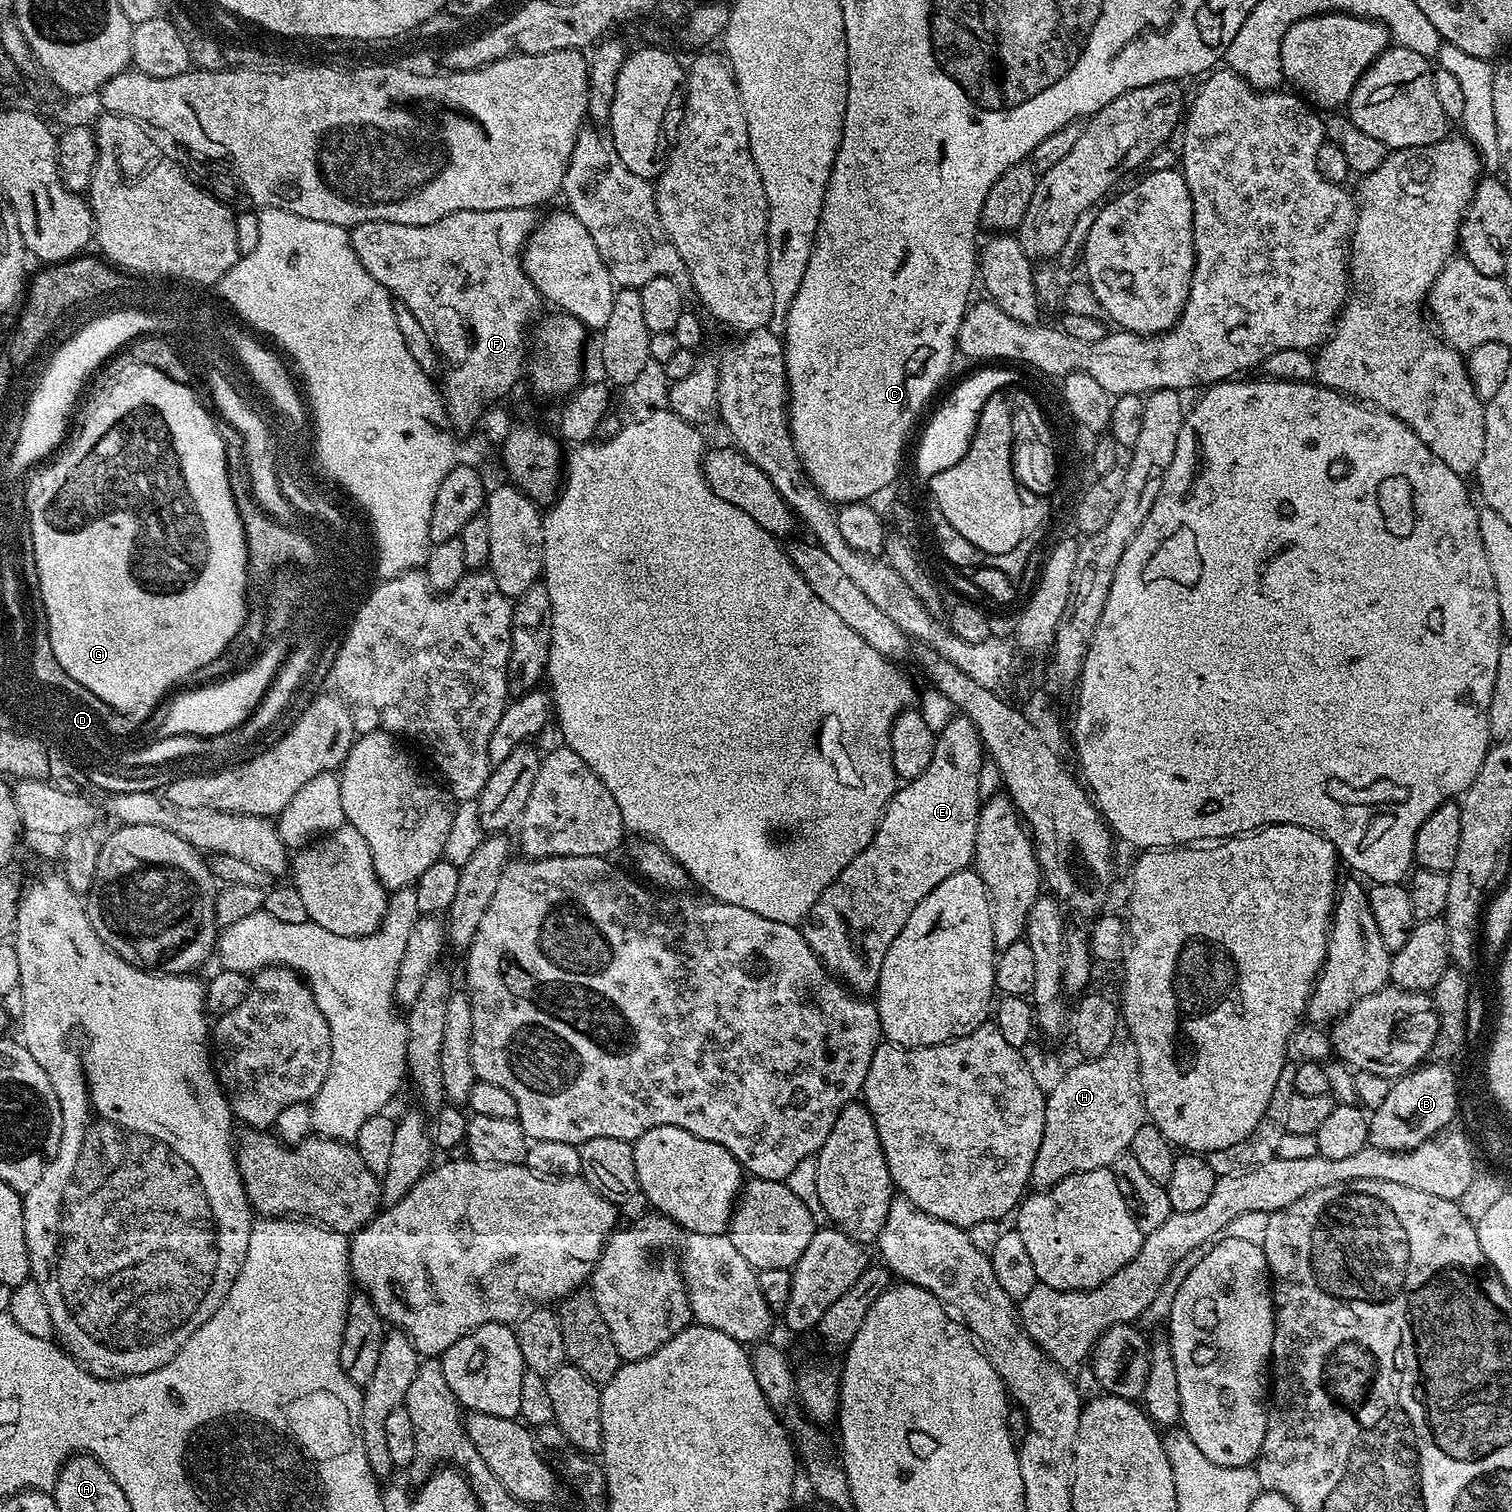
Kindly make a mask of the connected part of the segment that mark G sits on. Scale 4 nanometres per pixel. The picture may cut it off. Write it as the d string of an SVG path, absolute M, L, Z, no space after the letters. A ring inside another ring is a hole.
M133 363L110 373L92 393L87 393L88 405L79 409L80 425L77 428L75 425L67 433L66 439L48 462L52 464L45 463L45 468L41 467L33 474L33 480L29 482L32 507L29 520L34 558L37 560L42 615L47 621L48 640L53 647L51 659L56 660L58 666L82 686L90 686L92 692L100 691L107 700L114 701L116 708L130 710L138 716L144 710L153 710L151 700L160 704L175 684L182 683L199 668L214 663L227 648L229 650L240 629L245 626L250 611L250 557L248 540L244 537L244 523L238 514L228 479L226 443L216 429L217 421L213 413L208 408L198 411L196 396L187 383L175 381L152 365Z

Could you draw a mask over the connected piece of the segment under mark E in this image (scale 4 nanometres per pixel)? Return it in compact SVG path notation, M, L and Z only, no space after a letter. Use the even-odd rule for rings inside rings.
M956 714L944 729L936 732L930 766L889 795L874 838L832 883L832 896L836 900L844 896L844 908L836 908L836 912L848 912L848 936L852 936L852 944L848 944L848 979L844 984L852 980L847 987L856 984L853 993L875 993L872 980L878 982L882 958L890 950L890 942L898 938L902 926L906 926L906 918L910 918L914 906L938 882L973 863L982 803L982 760L980 735L974 722L966 715Z

